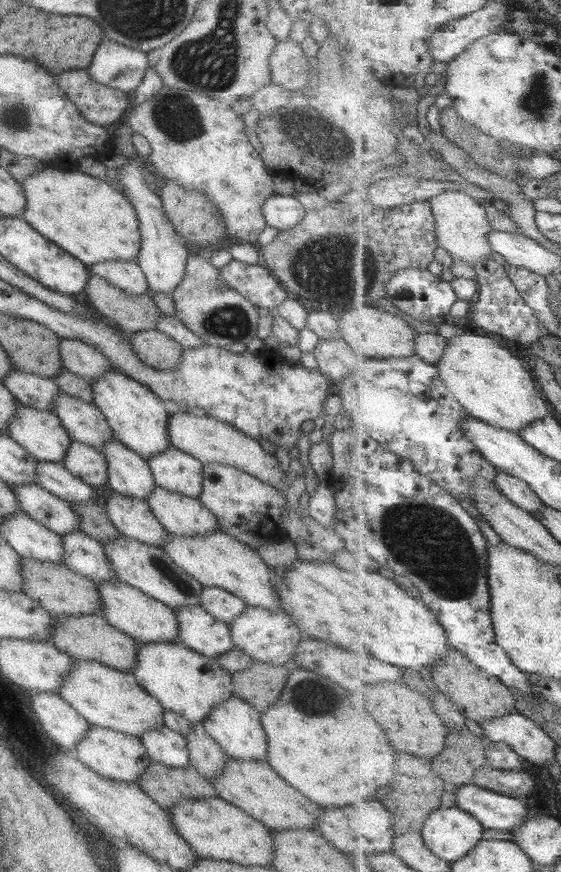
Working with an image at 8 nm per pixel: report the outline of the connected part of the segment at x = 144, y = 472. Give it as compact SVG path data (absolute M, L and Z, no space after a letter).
M116 437L111 438L111 442L107 444L103 442L103 448L99 448L99 452L107 463L107 483L112 492L145 501L156 486L147 461L129 450Z

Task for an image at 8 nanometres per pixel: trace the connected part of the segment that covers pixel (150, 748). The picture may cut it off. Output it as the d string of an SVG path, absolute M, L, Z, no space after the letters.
M165 725L147 730L138 738L152 761L171 768L185 768L190 764L186 738Z

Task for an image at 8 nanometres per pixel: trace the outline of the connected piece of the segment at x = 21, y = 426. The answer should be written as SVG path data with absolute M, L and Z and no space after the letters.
M17 404L17 410L4 429L5 434L38 461L59 462L71 440L52 411L35 410L25 404Z

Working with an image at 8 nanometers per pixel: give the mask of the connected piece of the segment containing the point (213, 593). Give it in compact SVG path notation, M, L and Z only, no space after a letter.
M203 586L199 594L199 606L215 620L231 624L243 612L246 604L234 594L215 586Z

